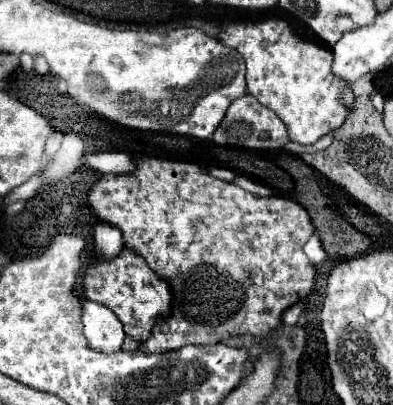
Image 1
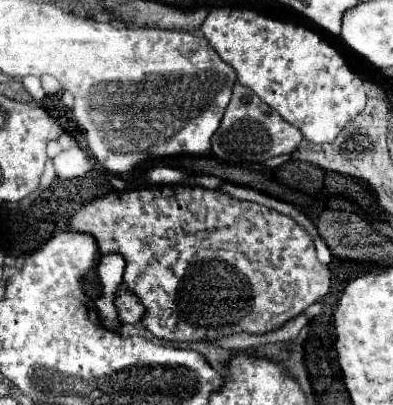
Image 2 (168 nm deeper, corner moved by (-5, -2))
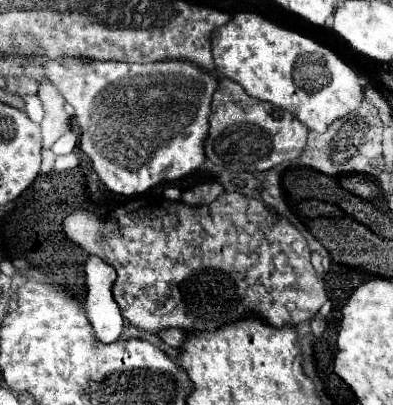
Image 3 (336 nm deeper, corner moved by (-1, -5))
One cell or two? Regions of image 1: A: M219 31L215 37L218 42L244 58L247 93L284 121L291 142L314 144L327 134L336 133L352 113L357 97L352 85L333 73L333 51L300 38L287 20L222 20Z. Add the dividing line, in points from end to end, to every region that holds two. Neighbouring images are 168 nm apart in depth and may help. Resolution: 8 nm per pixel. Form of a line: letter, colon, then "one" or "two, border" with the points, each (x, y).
A: one

